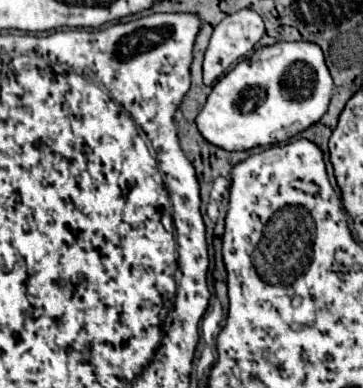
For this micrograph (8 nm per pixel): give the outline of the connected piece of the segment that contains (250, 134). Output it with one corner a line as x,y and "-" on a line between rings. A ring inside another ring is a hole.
284,41
274,43
270,47
258,47
250,59
240,61
230,73
218,79
218,83
212,87
212,93
208,95
206,105
196,117
196,125
208,143
222,147
226,151
246,151
258,145
274,145
292,139
306,127
320,121
320,117
328,109
332,89
334,89
332,75
326,67
324,53
316,43

